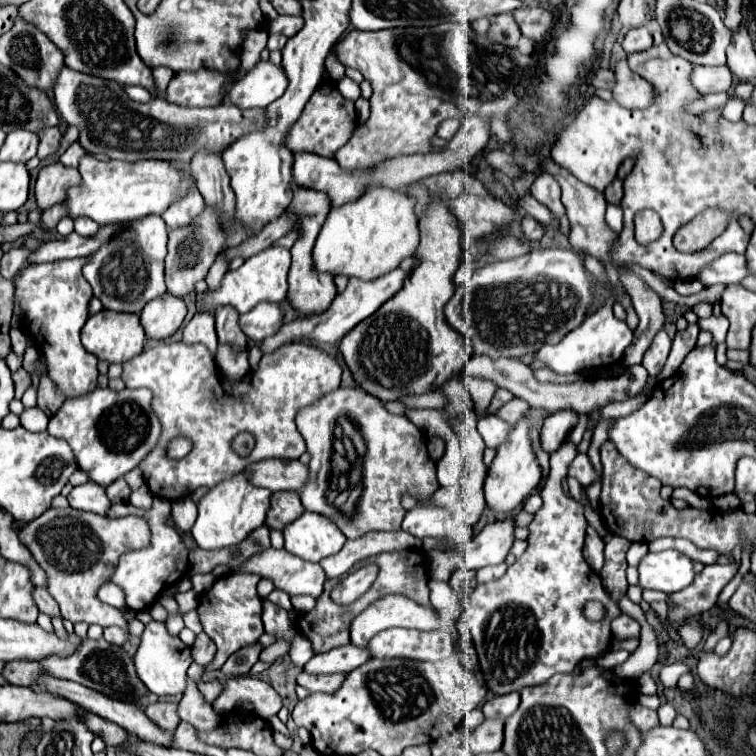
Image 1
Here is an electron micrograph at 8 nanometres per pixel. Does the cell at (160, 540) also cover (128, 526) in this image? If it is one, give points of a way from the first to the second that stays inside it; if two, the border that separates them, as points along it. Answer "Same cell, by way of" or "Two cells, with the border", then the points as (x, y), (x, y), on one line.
Two cells, with the border (106, 516), (109, 519), (141, 516), (145, 518), (150, 529), (150, 543), (142, 549), (123, 553), (113, 574), (110, 576), (109, 582)

